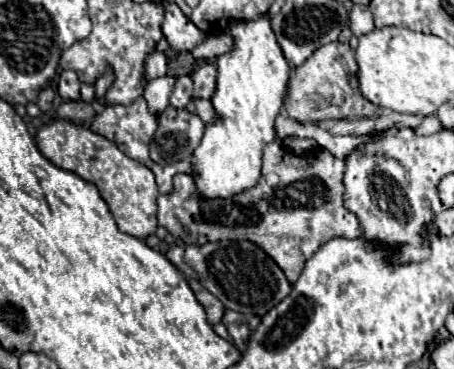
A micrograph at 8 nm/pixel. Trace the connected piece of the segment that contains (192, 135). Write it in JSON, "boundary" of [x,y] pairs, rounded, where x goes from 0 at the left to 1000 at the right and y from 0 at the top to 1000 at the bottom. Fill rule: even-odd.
{"boundary":[[[377,285],[350,306],[350,350],[333,388],[346,442],[385,442],[421,425],[452,360],[452,339],[434,306],[381,295]]]}

